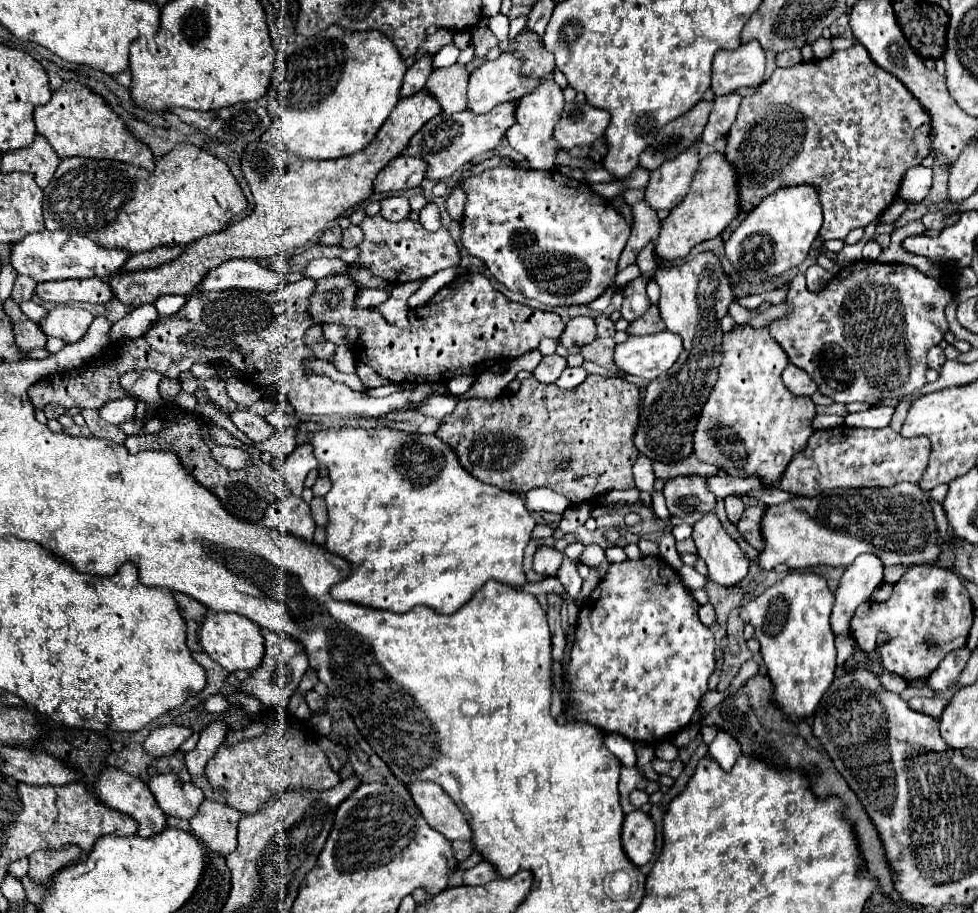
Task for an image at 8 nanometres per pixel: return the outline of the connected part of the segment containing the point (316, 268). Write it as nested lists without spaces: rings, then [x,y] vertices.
[[[313,259],[303,271],[301,275],[303,277],[315,277],[315,279],[321,279],[321,277],[327,277],[327,275],[337,275],[341,273],[343,269],[349,269],[347,263],[339,261],[339,259]]]

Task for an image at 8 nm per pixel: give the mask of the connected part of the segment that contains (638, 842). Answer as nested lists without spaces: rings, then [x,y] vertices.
[[[631,811],[623,821],[623,847],[627,857],[637,865],[645,865],[651,861],[655,853],[655,823],[653,819],[641,811]]]

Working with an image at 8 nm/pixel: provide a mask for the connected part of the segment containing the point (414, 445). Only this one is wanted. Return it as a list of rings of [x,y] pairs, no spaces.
[[[341,427],[341,429],[323,429],[323,431],[309,433],[309,445],[313,447],[313,455],[319,461],[319,465],[327,467],[329,479],[331,479],[331,489],[325,495],[327,511],[329,511],[325,547],[331,553],[347,559],[353,565],[353,573],[331,589],[331,595],[337,601],[351,601],[351,603],[359,603],[359,605],[373,607],[373,609],[393,611],[393,613],[405,613],[417,605],[427,605],[437,613],[449,615],[449,613],[457,611],[461,605],[465,605],[473,597],[473,593],[477,593],[481,589],[481,585],[485,585],[485,581],[489,581],[489,579],[495,579],[495,581],[501,581],[501,583],[507,583],[513,587],[527,585],[527,577],[523,571],[523,549],[531,541],[531,531],[535,529],[537,523],[531,517],[531,513],[525,509],[521,495],[497,489],[493,485],[485,485],[485,483],[477,481],[473,475],[465,473],[465,469],[461,469],[461,463],[455,457],[457,453],[453,453],[453,447],[449,443],[441,441],[437,435],[405,433],[405,431],[391,429],[391,427],[375,427],[375,429]]]

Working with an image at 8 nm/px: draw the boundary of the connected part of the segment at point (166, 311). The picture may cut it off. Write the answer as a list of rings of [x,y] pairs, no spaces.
[[[161,295],[161,297],[155,301],[155,307],[157,307],[159,315],[165,317],[165,315],[171,315],[171,313],[175,313],[177,309],[181,309],[183,303],[185,303],[185,297],[181,297],[181,295]]]

